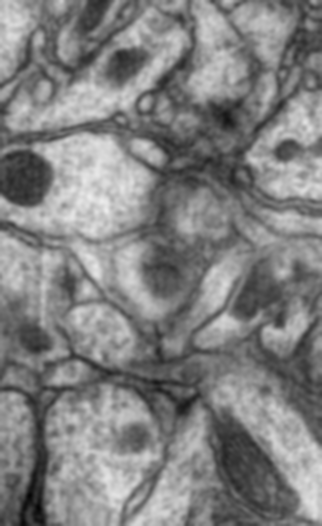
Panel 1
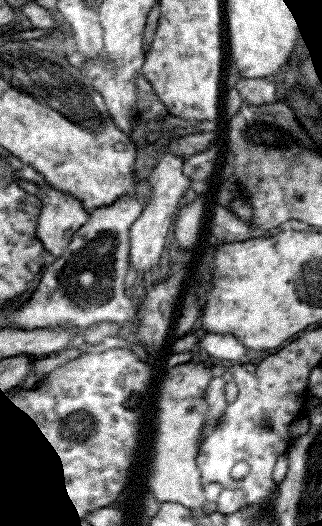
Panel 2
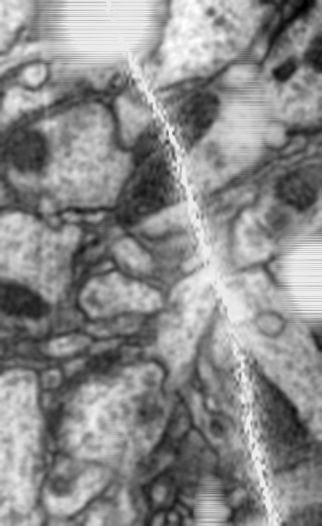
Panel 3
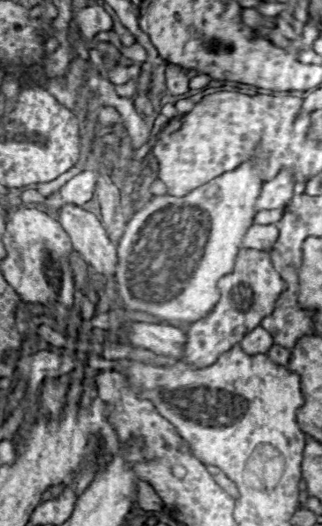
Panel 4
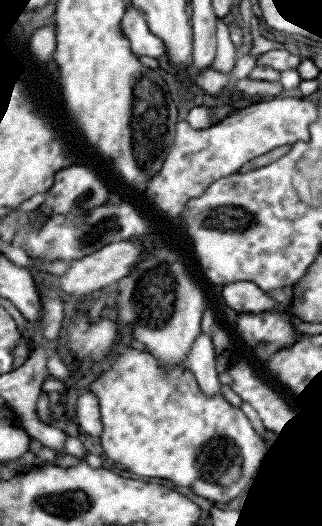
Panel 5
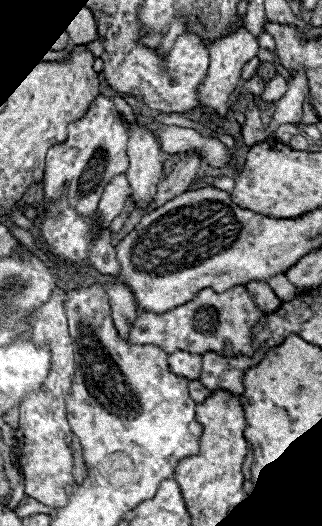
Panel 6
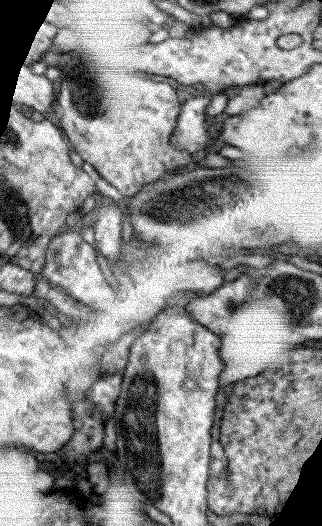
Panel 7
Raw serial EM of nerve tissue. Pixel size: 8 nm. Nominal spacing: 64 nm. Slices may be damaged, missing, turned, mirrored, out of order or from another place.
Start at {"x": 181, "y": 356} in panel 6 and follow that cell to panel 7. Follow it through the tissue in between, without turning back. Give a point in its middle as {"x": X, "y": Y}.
{"x": 11, "y": 278}

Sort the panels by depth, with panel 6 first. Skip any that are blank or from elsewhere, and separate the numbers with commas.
6, 4, 5, 1, 2, 7, 3

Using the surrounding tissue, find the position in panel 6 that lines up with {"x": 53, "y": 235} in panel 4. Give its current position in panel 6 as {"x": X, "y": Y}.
{"x": 115, "y": 152}

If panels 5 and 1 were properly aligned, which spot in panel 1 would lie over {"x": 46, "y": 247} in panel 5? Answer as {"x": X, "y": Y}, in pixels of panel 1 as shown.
{"x": 282, "y": 261}

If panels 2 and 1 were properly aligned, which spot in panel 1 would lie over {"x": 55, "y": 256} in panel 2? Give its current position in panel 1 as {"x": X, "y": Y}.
{"x": 299, "y": 303}

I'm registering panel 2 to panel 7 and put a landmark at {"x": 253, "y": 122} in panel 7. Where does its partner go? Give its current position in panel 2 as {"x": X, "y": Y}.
{"x": 196, "y": 390}

